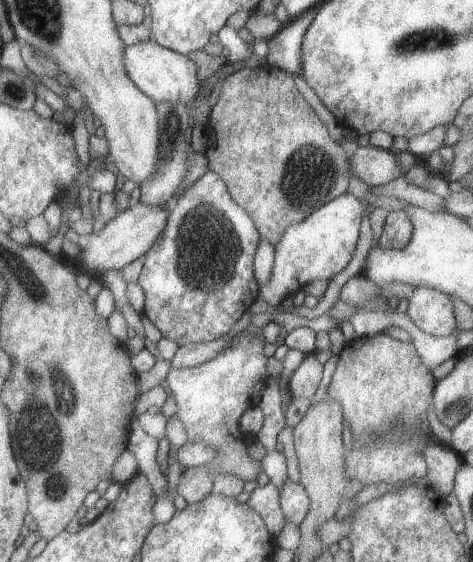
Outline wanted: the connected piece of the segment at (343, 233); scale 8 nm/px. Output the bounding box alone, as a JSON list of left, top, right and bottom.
[260,193,365,308]

